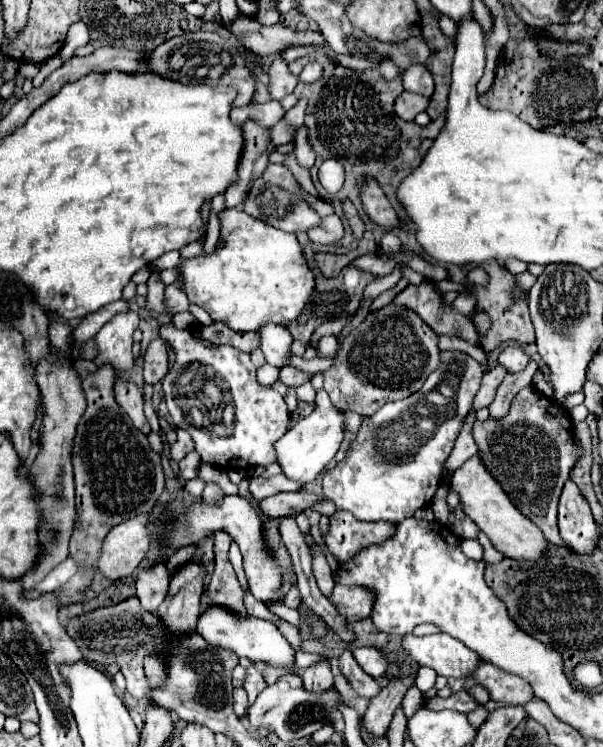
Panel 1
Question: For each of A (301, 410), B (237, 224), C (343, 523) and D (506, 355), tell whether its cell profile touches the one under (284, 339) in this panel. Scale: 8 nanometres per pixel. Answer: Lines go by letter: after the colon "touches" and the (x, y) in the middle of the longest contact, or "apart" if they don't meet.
A: apart
B: touches (271, 322)
C: apart
D: apart

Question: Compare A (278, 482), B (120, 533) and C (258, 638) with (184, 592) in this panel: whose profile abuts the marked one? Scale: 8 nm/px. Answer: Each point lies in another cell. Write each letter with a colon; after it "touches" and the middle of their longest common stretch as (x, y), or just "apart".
A: apart
B: apart
C: touches (197, 622)

